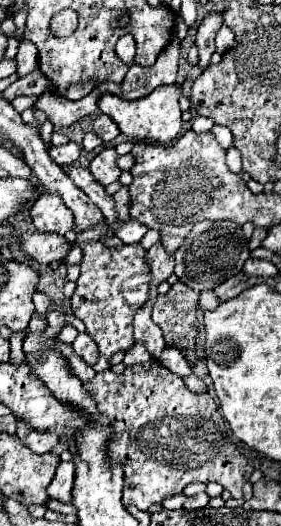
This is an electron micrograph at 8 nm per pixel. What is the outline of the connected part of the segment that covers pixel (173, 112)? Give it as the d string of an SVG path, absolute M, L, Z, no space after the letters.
M179 83L173 85L161 85L157 91L149 93L149 97L141 97L137 101L125 101L117 95L103 95L99 101L99 109L109 115L119 131L129 139L149 139L159 143L169 143L179 135L181 129L181 109L179 109L179 97L183 93L183 87Z

